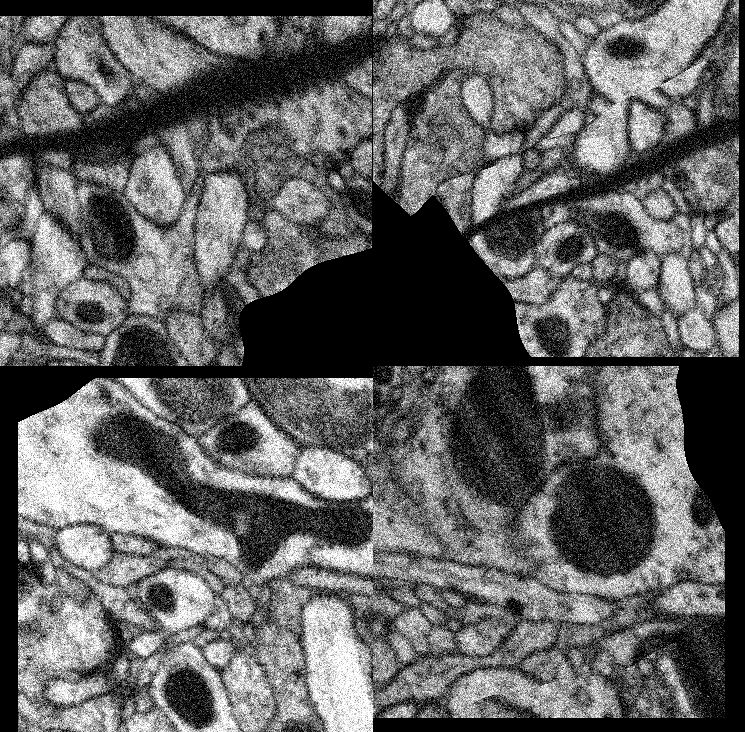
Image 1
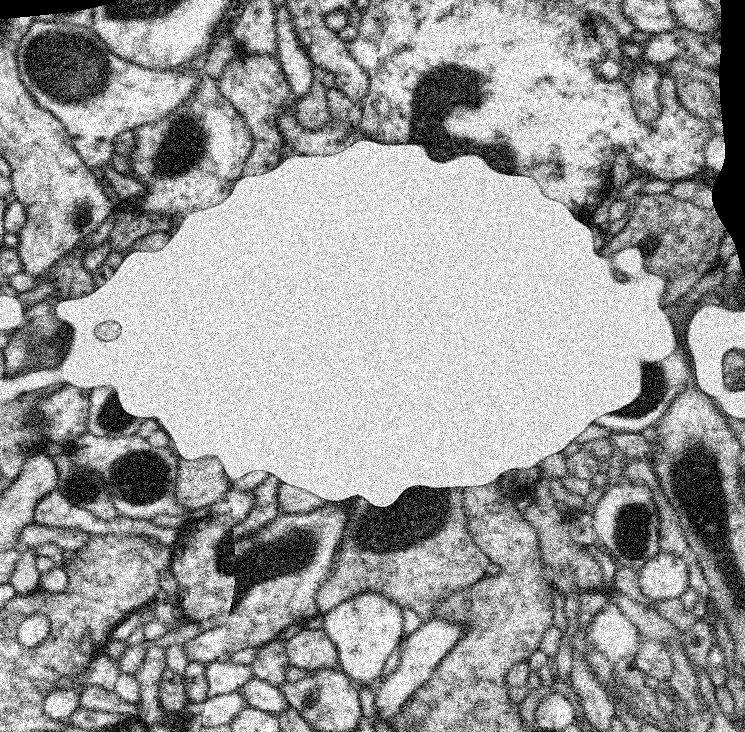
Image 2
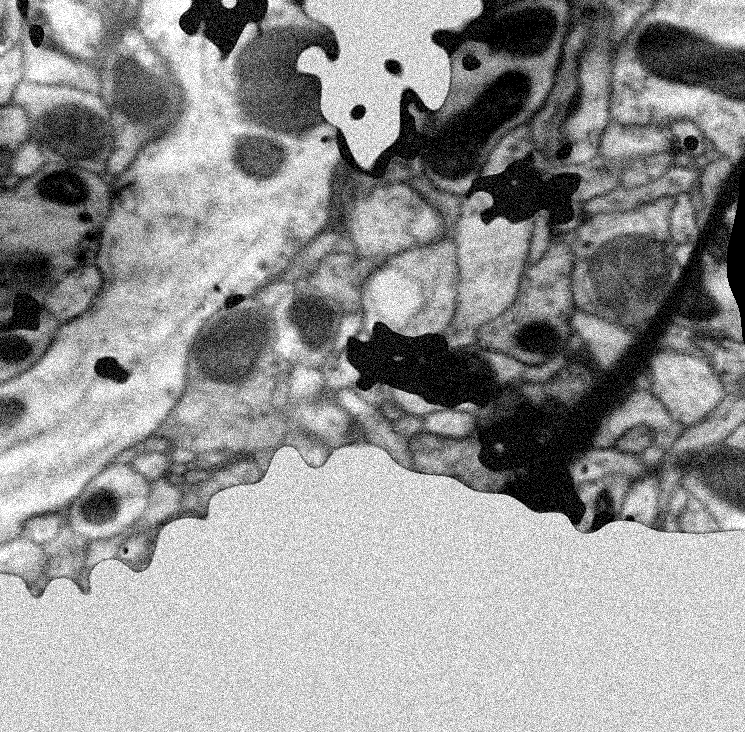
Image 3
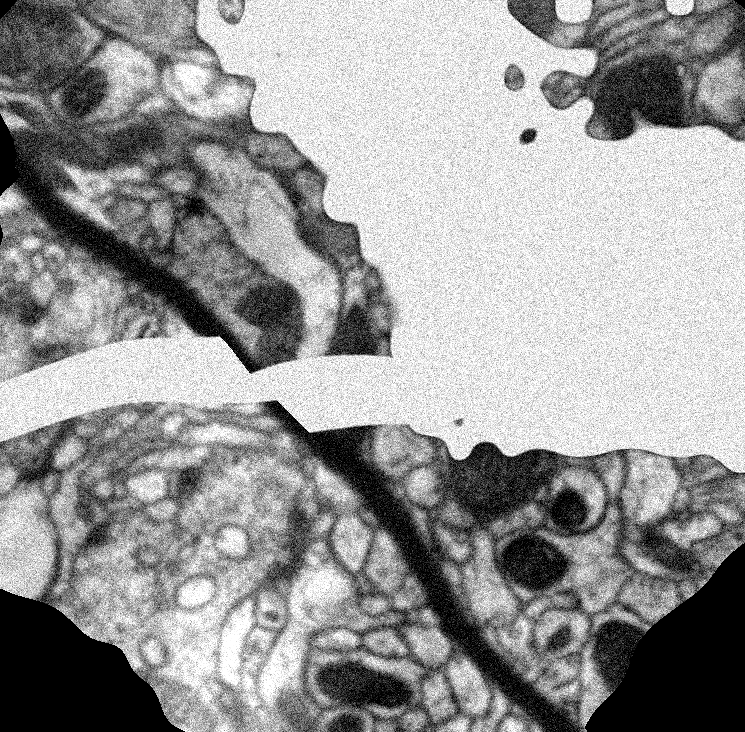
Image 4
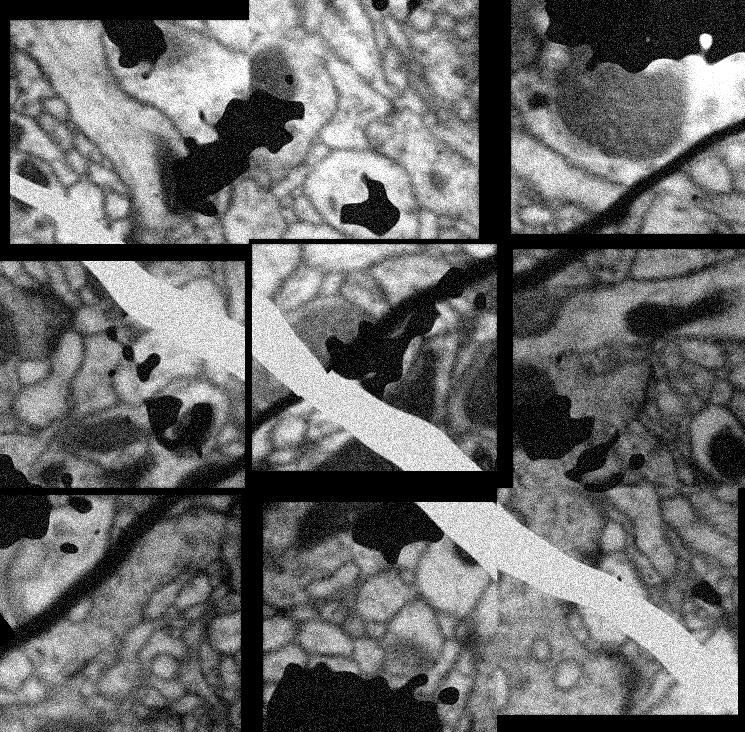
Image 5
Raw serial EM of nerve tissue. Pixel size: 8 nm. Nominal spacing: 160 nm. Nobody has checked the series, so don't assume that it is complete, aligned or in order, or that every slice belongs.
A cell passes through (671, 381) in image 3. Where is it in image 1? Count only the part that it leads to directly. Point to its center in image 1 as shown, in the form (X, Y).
(223, 210)

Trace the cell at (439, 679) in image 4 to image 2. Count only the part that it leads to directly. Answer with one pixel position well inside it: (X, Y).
(218, 711)

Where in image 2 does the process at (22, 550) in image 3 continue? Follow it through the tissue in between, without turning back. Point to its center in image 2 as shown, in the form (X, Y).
(663, 578)

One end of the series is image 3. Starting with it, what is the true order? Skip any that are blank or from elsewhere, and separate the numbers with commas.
3, 1, 4, 5, 2

